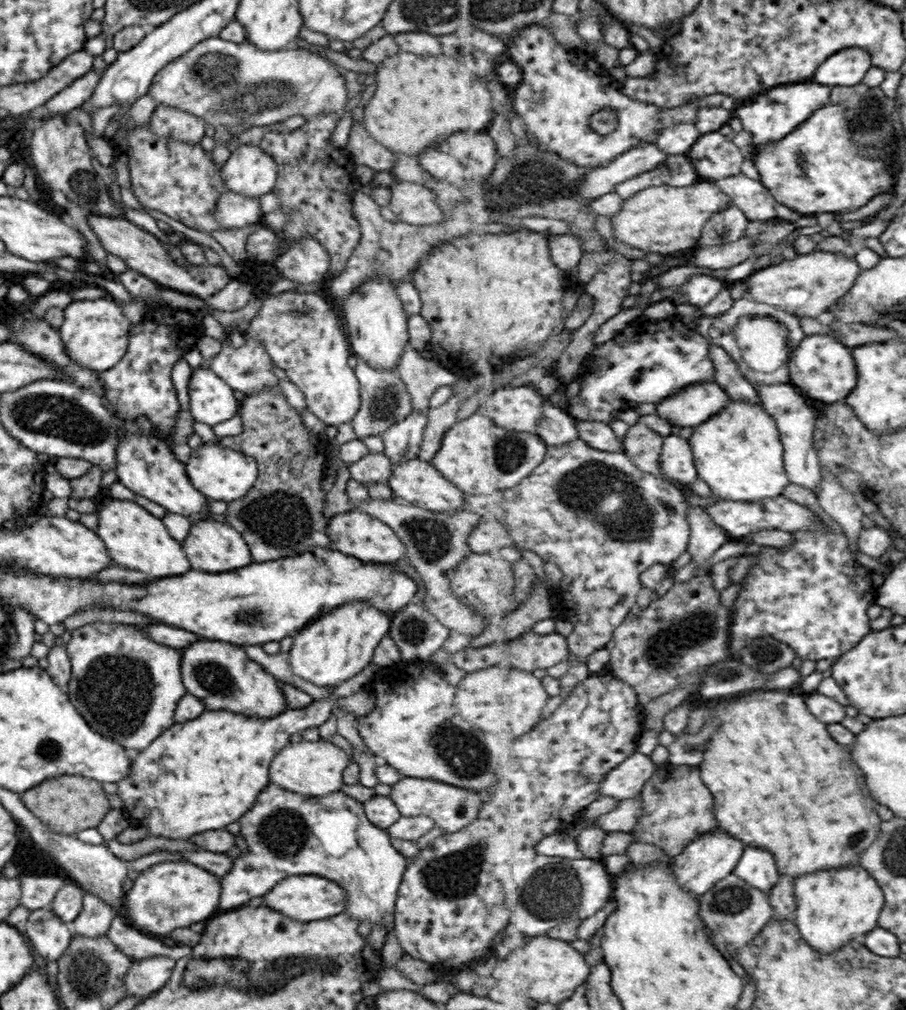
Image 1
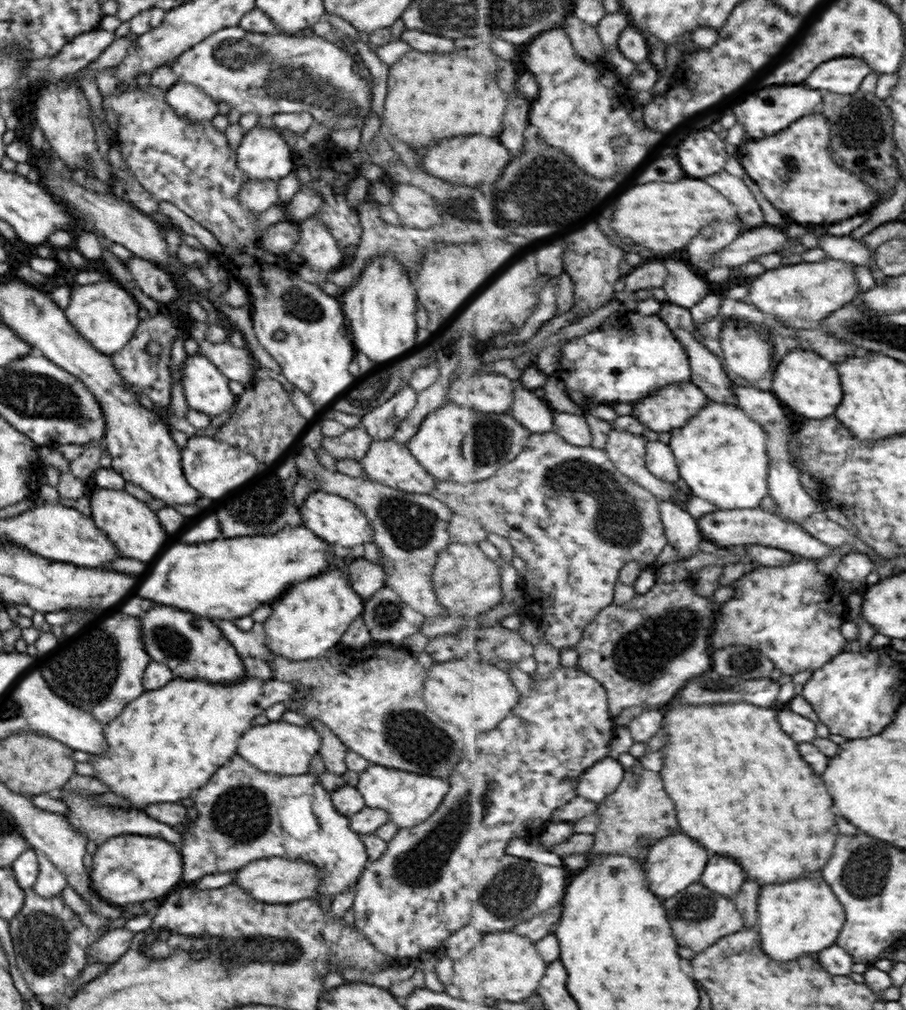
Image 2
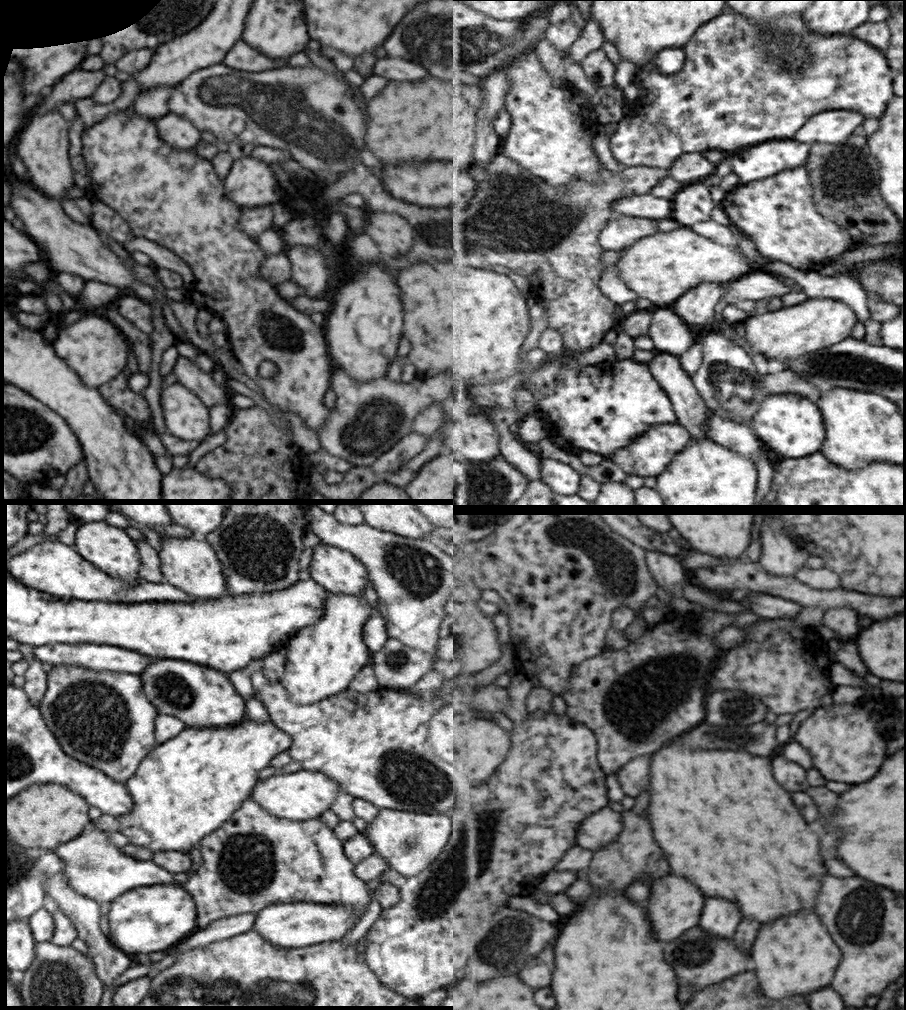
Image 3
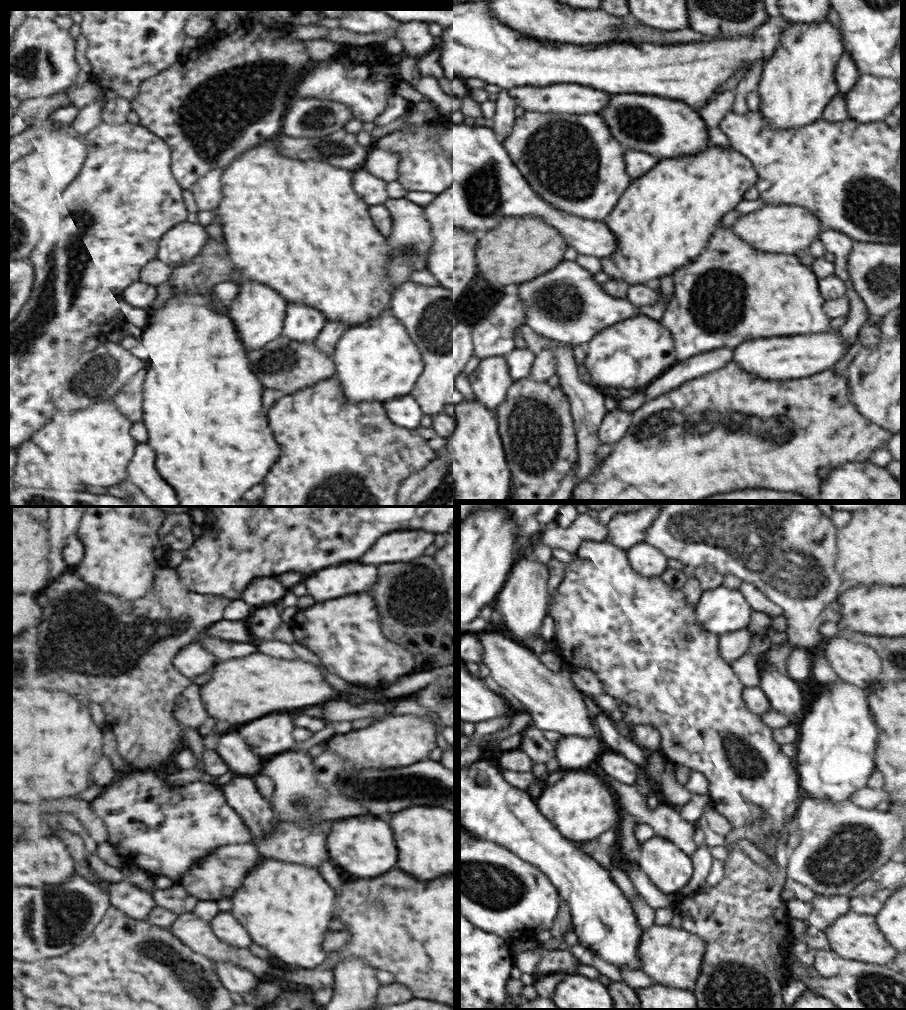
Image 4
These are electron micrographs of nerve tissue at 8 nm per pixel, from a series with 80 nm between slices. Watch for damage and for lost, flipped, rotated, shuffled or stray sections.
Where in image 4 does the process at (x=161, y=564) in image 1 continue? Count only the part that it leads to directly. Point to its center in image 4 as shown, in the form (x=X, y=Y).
(x=576, y=996)

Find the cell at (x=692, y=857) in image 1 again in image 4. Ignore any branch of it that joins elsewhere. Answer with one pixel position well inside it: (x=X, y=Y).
(x=261, y=312)

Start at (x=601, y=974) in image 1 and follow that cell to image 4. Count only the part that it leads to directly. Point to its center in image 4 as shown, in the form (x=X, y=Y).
(x=143, y=472)

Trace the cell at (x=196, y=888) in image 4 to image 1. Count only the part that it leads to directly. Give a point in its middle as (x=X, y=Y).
(x=696, y=405)

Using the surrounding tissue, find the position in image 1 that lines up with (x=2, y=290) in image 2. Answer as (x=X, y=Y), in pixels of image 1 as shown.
(x=1, y=312)

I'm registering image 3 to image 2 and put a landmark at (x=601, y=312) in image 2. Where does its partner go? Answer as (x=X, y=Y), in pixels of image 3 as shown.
(x=594, y=364)

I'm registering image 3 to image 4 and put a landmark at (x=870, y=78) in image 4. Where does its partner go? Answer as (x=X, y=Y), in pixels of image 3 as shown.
(x=402, y=645)

